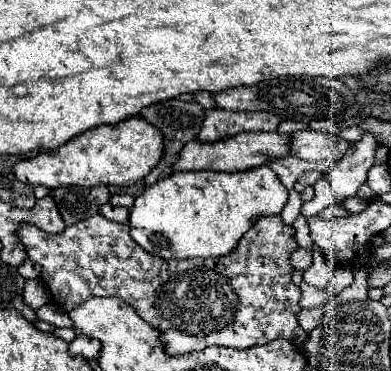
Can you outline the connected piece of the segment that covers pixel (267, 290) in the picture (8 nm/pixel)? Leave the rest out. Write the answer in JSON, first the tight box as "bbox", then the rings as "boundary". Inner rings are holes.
{"bbox":[17,214,303,354],"boundary":[[[97,214],[97,216],[91,216],[83,222],[77,222],[77,224],[71,224],[67,226],[63,232],[59,234],[47,234],[45,230],[39,230],[37,226],[27,226],[27,222],[23,222],[23,226],[19,226],[17,230],[19,234],[19,240],[23,242],[29,258],[33,262],[39,262],[41,264],[41,280],[47,284],[55,304],[59,308],[63,308],[65,312],[71,312],[75,306],[83,304],[85,300],[93,298],[93,296],[119,296],[121,300],[125,300],[127,304],[133,306],[133,310],[145,320],[149,322],[151,326],[159,328],[161,330],[161,338],[163,338],[163,344],[167,346],[167,352],[169,354],[183,354],[183,352],[195,352],[195,350],[203,350],[207,346],[213,346],[213,344],[221,344],[221,346],[229,346],[229,348],[253,348],[253,346],[259,346],[259,344],[267,344],[275,338],[287,338],[287,340],[297,340],[299,336],[303,338],[303,334],[299,334],[299,324],[295,320],[295,312],[299,312],[299,300],[301,300],[301,290],[299,286],[295,286],[291,282],[291,272],[293,272],[293,266],[289,262],[289,254],[297,248],[297,242],[293,238],[293,230],[287,228],[281,220],[281,216],[267,216],[267,218],[259,218],[255,222],[255,226],[241,238],[239,246],[233,250],[233,254],[227,254],[227,256],[219,256],[219,258],[191,258],[191,260],[163,260],[163,258],[155,258],[151,254],[147,254],[129,234],[129,226],[127,224],[119,224],[119,222],[111,222],[107,220],[105,216]]]}

